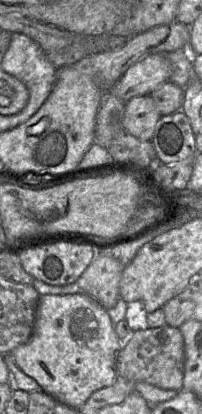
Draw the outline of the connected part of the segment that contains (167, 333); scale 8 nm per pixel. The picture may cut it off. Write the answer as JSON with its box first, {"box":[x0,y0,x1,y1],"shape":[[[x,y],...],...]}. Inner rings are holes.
{"box":[118,325,184,391],"shape":[[[165,325],[131,333],[118,356],[118,377],[145,382],[161,389],[180,391],[184,378],[184,339],[179,328]]]}

